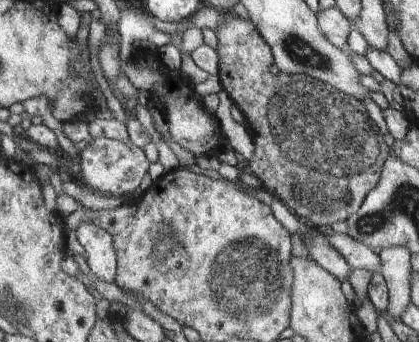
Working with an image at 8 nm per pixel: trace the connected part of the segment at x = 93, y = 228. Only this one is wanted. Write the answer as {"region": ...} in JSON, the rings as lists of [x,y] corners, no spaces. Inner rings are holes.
{"region":[[[81,223],[77,239],[86,251],[87,264],[97,284],[116,282],[116,255],[113,237],[95,223]]]}

